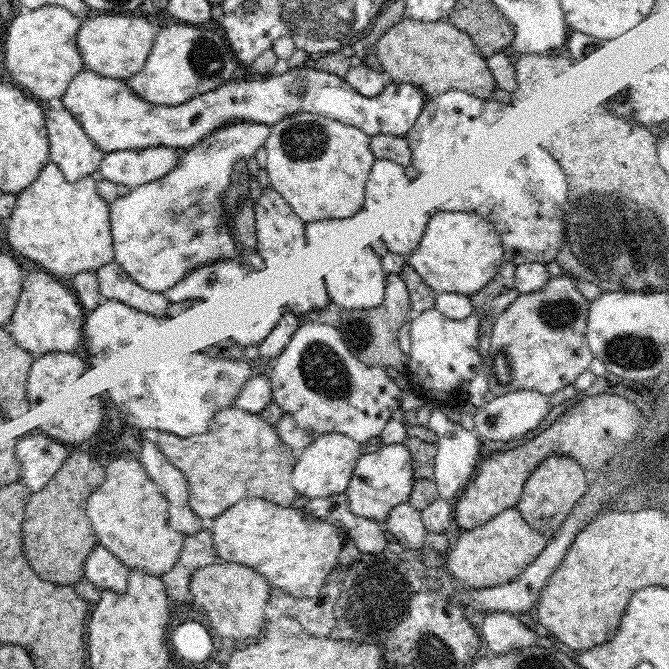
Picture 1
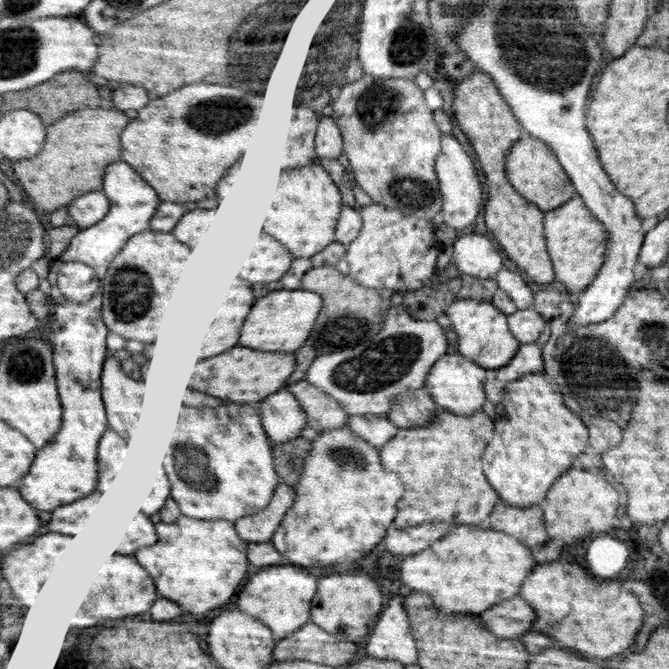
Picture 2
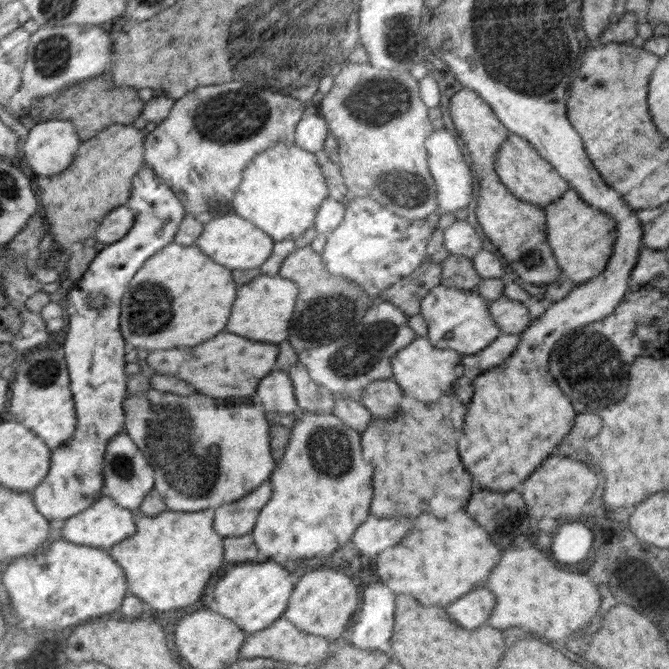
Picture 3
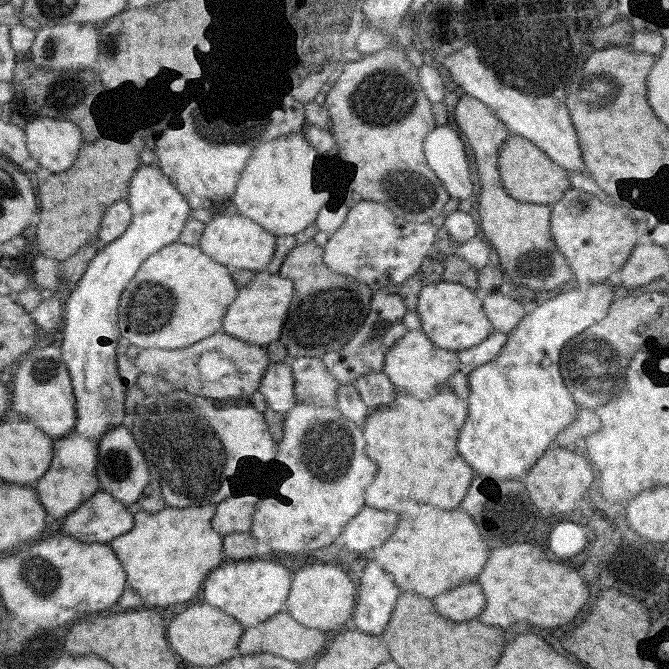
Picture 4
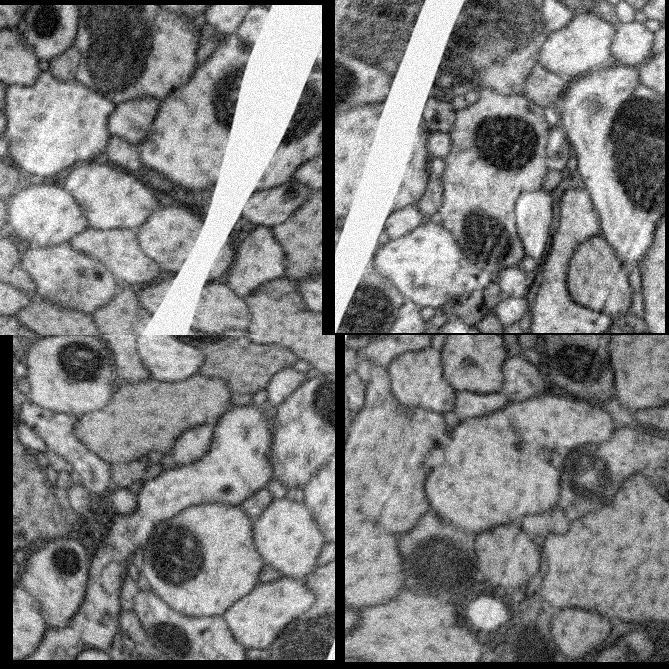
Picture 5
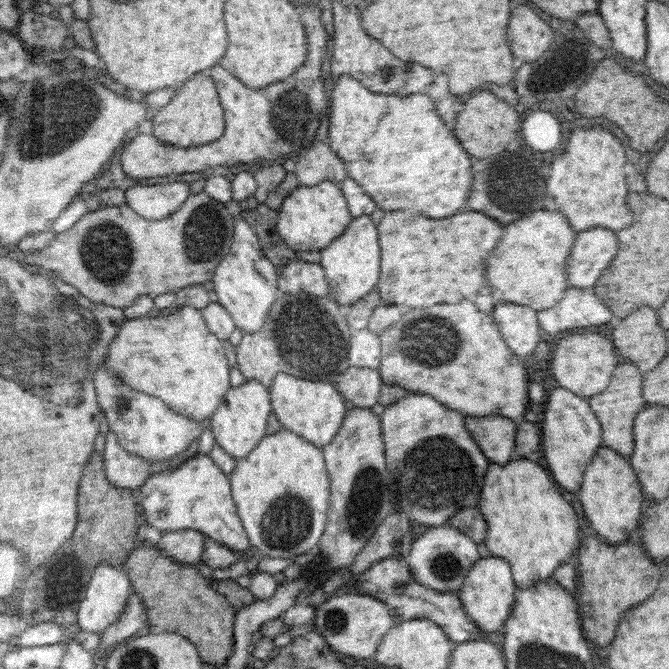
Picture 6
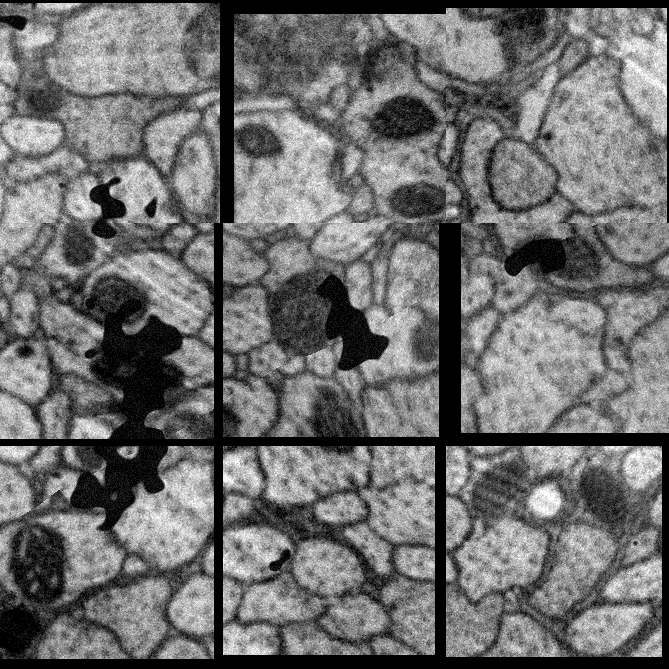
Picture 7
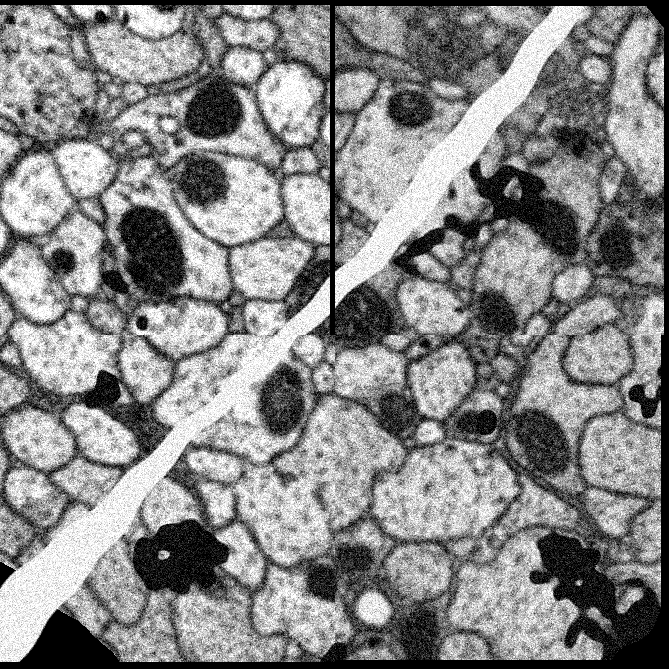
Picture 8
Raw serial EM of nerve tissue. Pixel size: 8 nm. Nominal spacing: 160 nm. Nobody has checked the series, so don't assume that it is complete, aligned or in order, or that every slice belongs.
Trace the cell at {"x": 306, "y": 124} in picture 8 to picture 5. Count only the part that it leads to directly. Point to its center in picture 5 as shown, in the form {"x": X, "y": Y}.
{"x": 239, "y": 463}

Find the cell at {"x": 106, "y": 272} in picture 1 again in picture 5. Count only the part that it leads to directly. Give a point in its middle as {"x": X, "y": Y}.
{"x": 132, "y": 120}

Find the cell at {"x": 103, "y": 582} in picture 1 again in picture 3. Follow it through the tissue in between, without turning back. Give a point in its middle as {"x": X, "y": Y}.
{"x": 472, "y": 611}

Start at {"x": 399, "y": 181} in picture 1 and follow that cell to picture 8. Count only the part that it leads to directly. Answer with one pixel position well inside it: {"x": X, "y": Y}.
{"x": 311, "y": 203}

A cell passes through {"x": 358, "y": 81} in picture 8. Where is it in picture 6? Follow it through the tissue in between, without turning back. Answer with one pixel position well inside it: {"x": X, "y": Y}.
{"x": 132, "y": 471}

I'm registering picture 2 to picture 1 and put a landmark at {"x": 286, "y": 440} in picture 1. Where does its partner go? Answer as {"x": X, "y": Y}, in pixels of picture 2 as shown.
{"x": 432, "y": 420}

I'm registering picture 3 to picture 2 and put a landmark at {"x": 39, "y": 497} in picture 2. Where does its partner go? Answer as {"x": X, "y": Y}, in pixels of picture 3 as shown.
{"x": 53, "y": 509}

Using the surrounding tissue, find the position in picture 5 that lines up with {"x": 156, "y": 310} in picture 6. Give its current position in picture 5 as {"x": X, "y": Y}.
{"x": 438, "y": 161}

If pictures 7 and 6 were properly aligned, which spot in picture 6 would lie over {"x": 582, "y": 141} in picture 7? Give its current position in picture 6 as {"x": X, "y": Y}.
{"x": 164, "y": 44}

